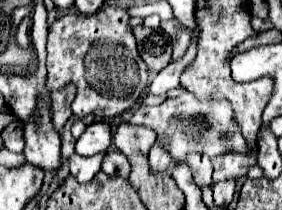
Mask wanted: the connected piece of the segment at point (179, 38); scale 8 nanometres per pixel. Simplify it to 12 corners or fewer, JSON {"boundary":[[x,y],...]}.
{"boundary":[[174,20],[162,22],[160,28],[170,36],[172,60],[180,60],[190,36]]}

